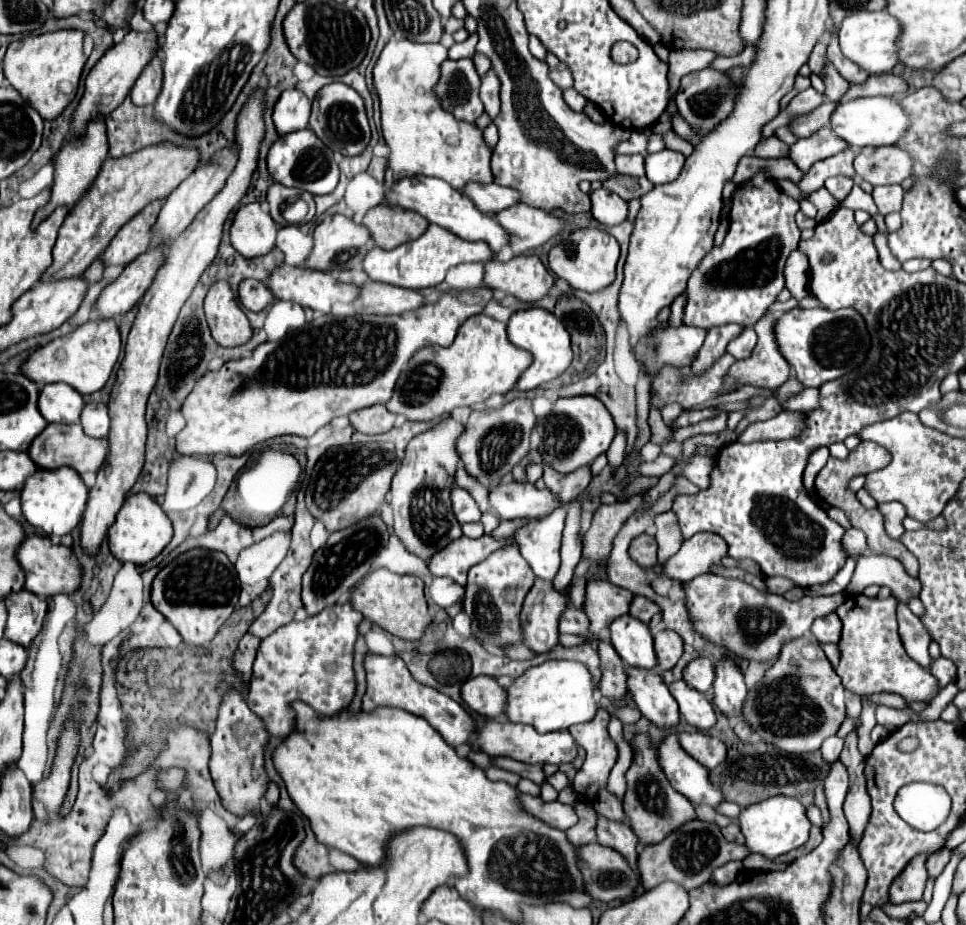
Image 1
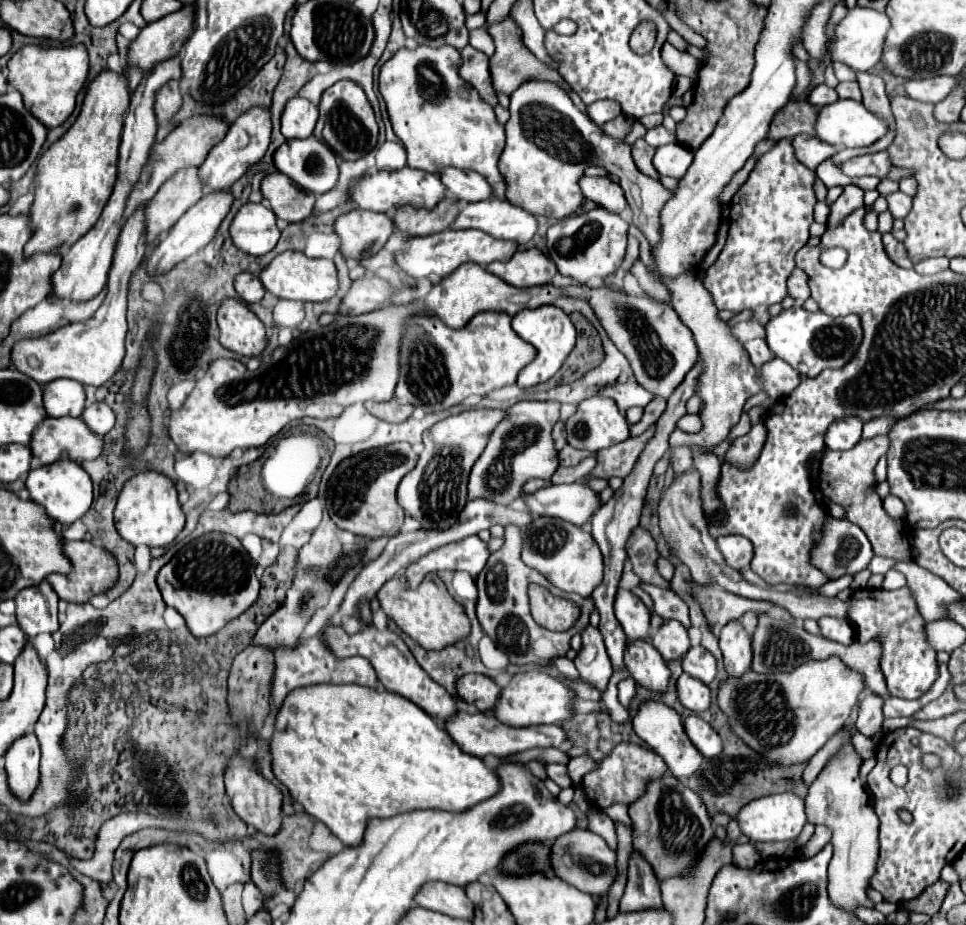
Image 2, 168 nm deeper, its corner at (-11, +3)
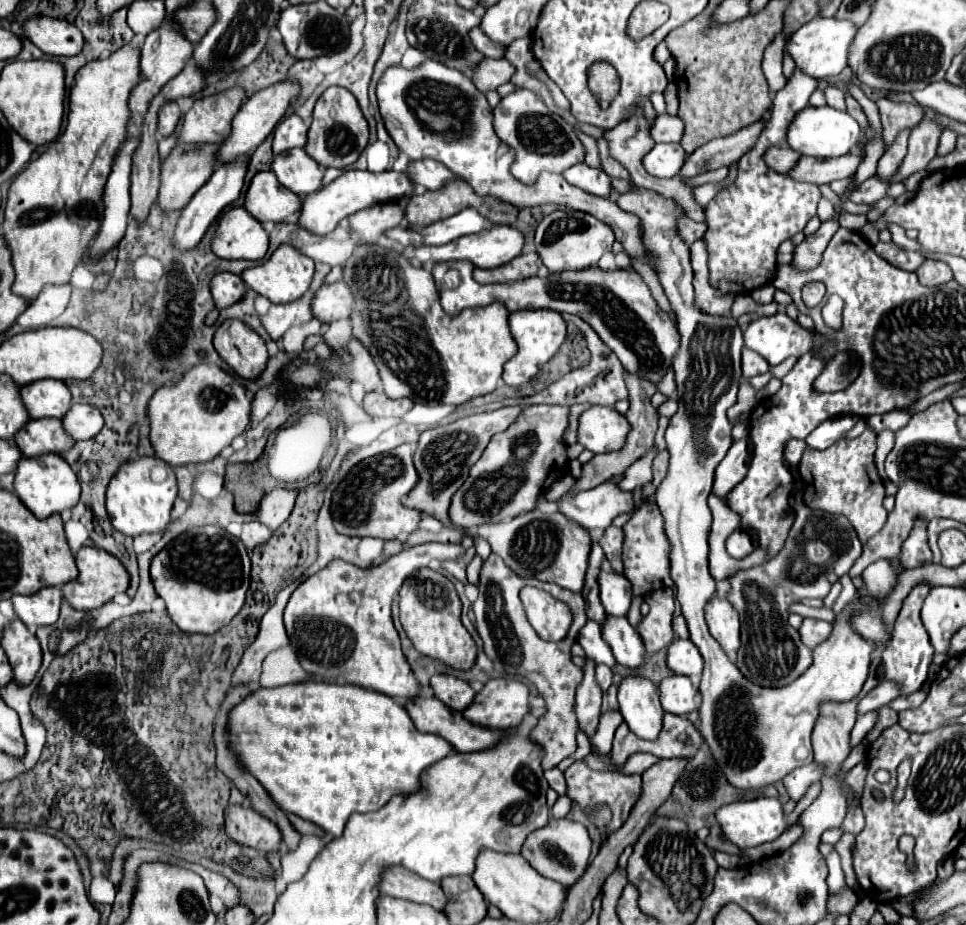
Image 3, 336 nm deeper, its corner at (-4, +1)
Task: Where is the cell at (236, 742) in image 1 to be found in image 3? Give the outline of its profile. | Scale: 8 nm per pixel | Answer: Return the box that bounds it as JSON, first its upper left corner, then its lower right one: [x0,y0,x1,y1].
[225,806,281,854]

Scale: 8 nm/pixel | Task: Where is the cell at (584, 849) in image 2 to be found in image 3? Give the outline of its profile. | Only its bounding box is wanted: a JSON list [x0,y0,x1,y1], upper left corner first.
[521,818,591,886]

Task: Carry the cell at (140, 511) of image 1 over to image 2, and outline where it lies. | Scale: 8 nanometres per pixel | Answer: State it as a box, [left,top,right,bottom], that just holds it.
[114,472,184,548]

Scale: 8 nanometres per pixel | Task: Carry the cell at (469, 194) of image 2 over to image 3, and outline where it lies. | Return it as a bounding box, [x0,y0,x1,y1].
[405,160,455,190]

